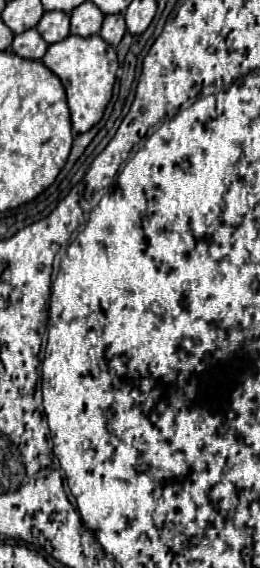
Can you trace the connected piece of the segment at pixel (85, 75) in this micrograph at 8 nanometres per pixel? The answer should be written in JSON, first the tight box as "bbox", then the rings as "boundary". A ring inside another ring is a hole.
{"bbox":[42,33,118,133],"boundary":[[[70,33],[66,39],[48,45],[48,51],[42,57],[42,63],[60,77],[66,89],[68,107],[72,113],[72,131],[84,133],[90,127],[94,127],[102,119],[104,109],[112,97],[112,87],[114,87],[116,69],[118,69],[114,47],[106,43],[100,35],[80,37]]]}

